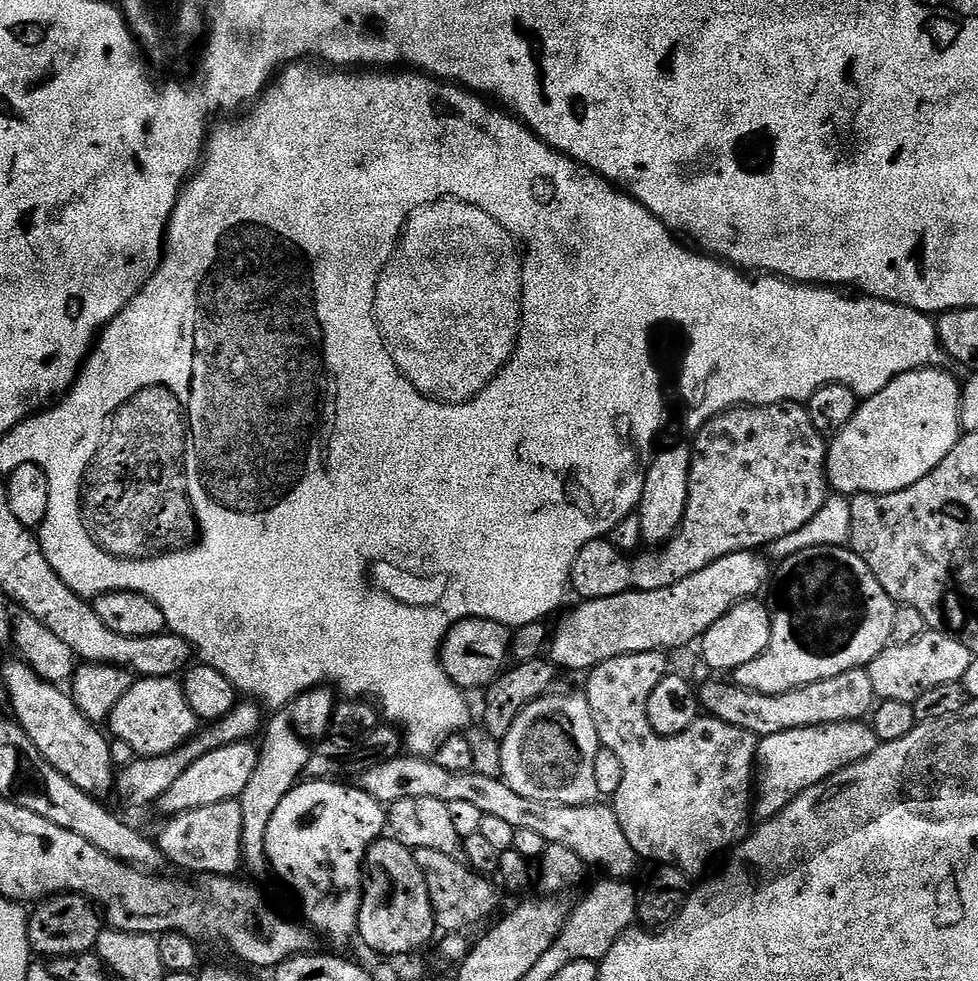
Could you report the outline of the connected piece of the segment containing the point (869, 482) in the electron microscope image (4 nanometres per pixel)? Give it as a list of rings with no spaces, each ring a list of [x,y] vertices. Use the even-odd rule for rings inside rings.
[[[929,366],[919,368],[913,372],[907,372],[901,376],[896,376],[887,384],[881,392],[867,397],[856,409],[854,418],[850,418],[850,422],[846,422],[846,426],[841,432],[831,437],[828,444],[828,483],[831,491],[836,494],[843,494],[849,498],[857,496],[859,492],[869,492],[870,494],[890,494],[898,490],[906,490],[906,486],[914,486],[914,482],[918,482],[918,478],[926,478],[926,474],[930,474],[930,470],[934,470],[942,462],[942,458],[946,458],[946,454],[950,454],[950,450],[954,450],[954,446],[959,442],[962,429],[960,426],[960,389],[961,381],[955,380],[948,372],[943,372],[943,367]]]

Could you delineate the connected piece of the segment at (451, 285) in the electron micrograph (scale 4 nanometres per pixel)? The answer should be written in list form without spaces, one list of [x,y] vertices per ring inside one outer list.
[[[440,192],[440,196],[432,196],[432,200],[420,200],[420,204],[408,208],[404,220],[400,220],[400,228],[396,228],[395,238],[382,254],[377,280],[374,281],[369,292],[373,298],[370,314],[375,316],[373,325],[376,327],[378,349],[388,356],[391,369],[400,380],[404,380],[404,385],[413,396],[428,399],[428,404],[437,404],[440,408],[469,407],[477,404],[484,390],[491,387],[495,380],[500,380],[507,367],[516,360],[516,352],[519,351],[517,342],[522,338],[526,319],[526,290],[522,287],[523,275],[520,270],[522,256],[518,251],[517,241],[518,234],[512,232],[512,228],[508,228],[504,220],[492,216],[488,208],[480,204],[472,204],[472,200],[464,200],[464,196],[456,196],[456,192]]]

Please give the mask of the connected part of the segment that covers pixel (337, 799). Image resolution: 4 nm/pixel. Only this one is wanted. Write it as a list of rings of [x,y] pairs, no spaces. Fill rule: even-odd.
[[[308,778],[297,783],[282,798],[266,829],[271,871],[276,871],[296,895],[303,923],[321,937],[333,936],[336,940],[357,935],[368,851],[386,832],[385,805],[363,787],[351,788],[348,784],[332,778]]]

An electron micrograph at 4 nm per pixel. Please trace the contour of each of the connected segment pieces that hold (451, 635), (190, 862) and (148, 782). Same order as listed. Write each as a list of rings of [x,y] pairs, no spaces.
[[[470,618],[458,622],[446,634],[440,647],[440,661],[446,674],[462,690],[487,689],[506,671],[512,655],[512,632],[505,624],[486,618]]]
[[[239,799],[223,800],[214,806],[202,806],[189,812],[177,812],[165,820],[168,821],[158,835],[158,843],[169,865],[177,864],[188,871],[185,873],[205,876],[236,876],[241,871],[244,855]]]
[[[251,698],[241,699],[230,710],[230,714],[226,714],[221,720],[211,721],[207,726],[201,727],[196,735],[186,741],[178,750],[161,756],[141,756],[133,760],[132,763],[119,769],[114,789],[115,795],[120,795],[132,808],[144,808],[147,804],[155,805],[162,798],[162,794],[166,794],[166,790],[170,790],[170,786],[174,786],[174,782],[182,778],[185,770],[194,762],[198,762],[198,758],[222,746],[251,741],[252,735],[256,731],[257,735],[262,728],[260,712],[262,713],[262,708],[257,701]]]

